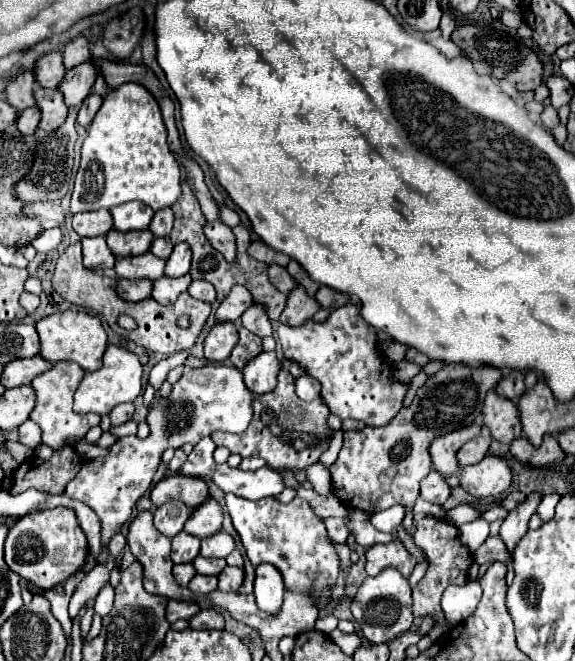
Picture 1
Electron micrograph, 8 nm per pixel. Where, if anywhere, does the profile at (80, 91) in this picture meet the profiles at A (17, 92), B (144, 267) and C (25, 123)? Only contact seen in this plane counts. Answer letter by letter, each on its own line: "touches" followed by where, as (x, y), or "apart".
A: apart
B: apart
C: apart

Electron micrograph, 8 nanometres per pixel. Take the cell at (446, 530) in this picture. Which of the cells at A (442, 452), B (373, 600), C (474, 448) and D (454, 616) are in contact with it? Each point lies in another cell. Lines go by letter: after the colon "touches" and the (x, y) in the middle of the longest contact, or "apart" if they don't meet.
A: apart
B: touches (412, 603)
C: apart
D: touches (440, 601)

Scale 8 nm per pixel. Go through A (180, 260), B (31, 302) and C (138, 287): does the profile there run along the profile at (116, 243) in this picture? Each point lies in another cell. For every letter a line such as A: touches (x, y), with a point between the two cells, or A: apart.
A: apart
B: apart
C: apart

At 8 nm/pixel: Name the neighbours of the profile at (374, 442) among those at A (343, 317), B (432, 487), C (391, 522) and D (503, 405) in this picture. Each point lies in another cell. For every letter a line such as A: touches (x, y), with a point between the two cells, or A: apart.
A: touches (388, 422)
B: touches (421, 481)
C: touches (389, 508)
D: touches (484, 400)

